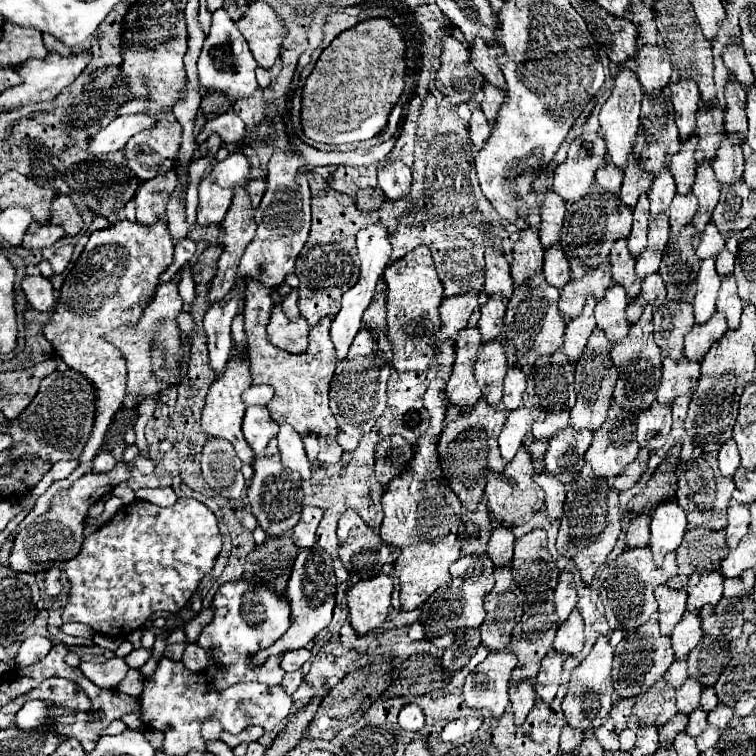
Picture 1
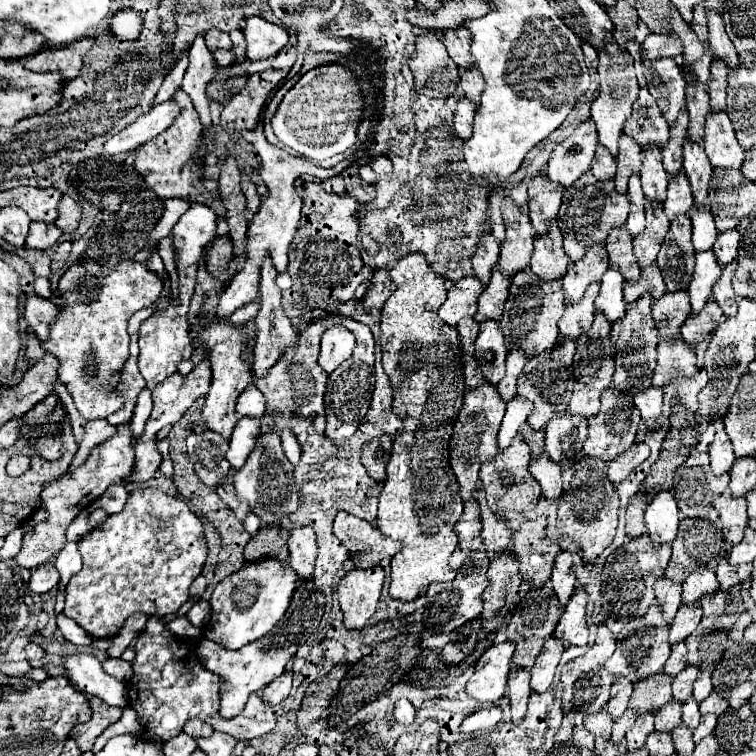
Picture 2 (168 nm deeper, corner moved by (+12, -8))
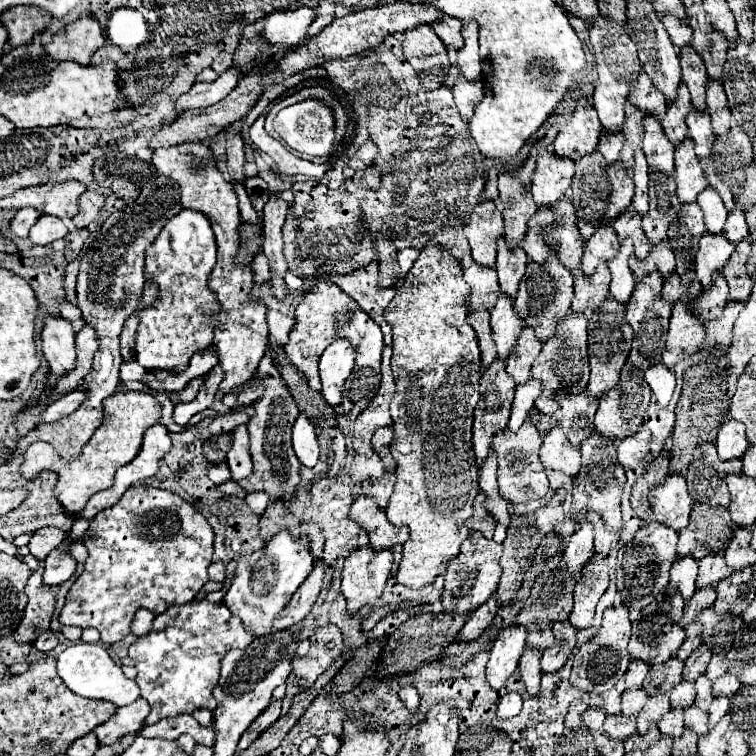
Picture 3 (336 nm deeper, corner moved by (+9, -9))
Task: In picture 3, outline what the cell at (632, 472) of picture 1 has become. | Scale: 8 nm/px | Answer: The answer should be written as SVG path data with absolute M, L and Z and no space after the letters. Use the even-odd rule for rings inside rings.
M641 428L633 438L625 438L619 444L619 448L617 448L619 464L625 470L637 468L641 464L641 460L649 454L649 446L651 446L651 432L647 428Z

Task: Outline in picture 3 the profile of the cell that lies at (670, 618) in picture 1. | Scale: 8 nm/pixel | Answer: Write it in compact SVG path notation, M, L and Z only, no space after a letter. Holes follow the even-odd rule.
M691 556L679 558L679 560L673 562L669 580L677 580L675 582L675 588L681 592L681 596L683 596L685 602L695 592L695 578L697 578L697 562Z

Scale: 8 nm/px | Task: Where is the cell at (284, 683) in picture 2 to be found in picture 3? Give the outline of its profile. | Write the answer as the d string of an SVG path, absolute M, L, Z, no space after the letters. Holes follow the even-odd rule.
M273 700L273 702L267 706L267 710L263 710L263 714L259 714L259 718L243 732L243 738L241 738L239 744L237 744L237 752L245 750L265 728L269 728L269 726L279 718L279 714L281 714L281 700Z

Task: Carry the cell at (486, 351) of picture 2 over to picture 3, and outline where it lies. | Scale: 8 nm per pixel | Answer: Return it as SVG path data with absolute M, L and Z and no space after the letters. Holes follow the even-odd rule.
M499 296L497 304L491 308L491 330L493 340L497 346L497 360L507 362L511 356L511 350L517 342L517 336L523 328L521 318L513 310L513 300L507 296Z

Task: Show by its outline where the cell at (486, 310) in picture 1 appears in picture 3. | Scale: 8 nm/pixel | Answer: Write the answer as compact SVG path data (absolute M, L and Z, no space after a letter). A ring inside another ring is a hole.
M505 238L499 240L497 246L497 276L499 276L499 288L505 296L515 298L517 286L525 274L525 264L527 264L527 254L517 246L511 250L505 242Z

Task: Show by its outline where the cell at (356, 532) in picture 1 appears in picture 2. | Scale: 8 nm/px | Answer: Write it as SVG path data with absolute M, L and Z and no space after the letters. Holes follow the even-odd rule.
M344 511L336 515L334 535L346 545L354 565L360 569L378 565L382 559L392 557L402 549L400 541L384 537L384 533L380 533L380 529L372 523Z

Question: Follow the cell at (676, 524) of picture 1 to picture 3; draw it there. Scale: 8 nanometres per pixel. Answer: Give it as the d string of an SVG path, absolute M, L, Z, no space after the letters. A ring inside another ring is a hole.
M681 474L667 476L663 484L651 490L649 504L661 524L681 532L687 526L687 518L693 506L693 500L687 492L685 478Z

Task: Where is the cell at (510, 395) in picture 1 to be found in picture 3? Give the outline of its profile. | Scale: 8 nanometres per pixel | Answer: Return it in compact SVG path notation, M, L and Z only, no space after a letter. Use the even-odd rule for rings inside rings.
M523 328L523 332L517 338L517 344L513 348L513 354L507 360L507 374L511 374L511 378L517 384L527 382L529 376L529 368L533 364L533 360L537 358L537 354L541 352L541 342L535 338L535 332L531 328Z

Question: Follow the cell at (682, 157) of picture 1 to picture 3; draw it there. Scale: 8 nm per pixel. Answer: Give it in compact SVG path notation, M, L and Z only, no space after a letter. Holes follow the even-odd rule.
M679 86L679 100L667 106L667 114L665 120L661 122L665 136L669 138L671 144L679 146L685 136L687 136L687 126L685 126L685 116L693 110L689 94L687 94L687 86Z

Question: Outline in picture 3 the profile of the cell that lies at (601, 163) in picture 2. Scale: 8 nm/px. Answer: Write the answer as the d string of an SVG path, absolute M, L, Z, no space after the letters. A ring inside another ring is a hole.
M603 130L601 138L599 138L599 152L603 154L607 166L613 166L615 162L619 162L619 152L623 148L623 134L607 134Z

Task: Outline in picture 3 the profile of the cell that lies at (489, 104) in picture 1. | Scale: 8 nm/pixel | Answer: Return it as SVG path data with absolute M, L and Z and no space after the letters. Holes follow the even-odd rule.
M469 22L463 26L463 38L465 38L465 48L459 50L457 58L457 68L467 80L481 80L481 58L479 58L479 42L477 42L477 26L475 22Z

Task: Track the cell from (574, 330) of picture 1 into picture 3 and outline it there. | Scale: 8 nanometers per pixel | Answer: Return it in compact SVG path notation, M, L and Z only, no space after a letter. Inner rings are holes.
M599 264L591 276L577 274L571 312L585 314L589 318L609 296L609 280L611 280L611 276L609 276L607 264Z

